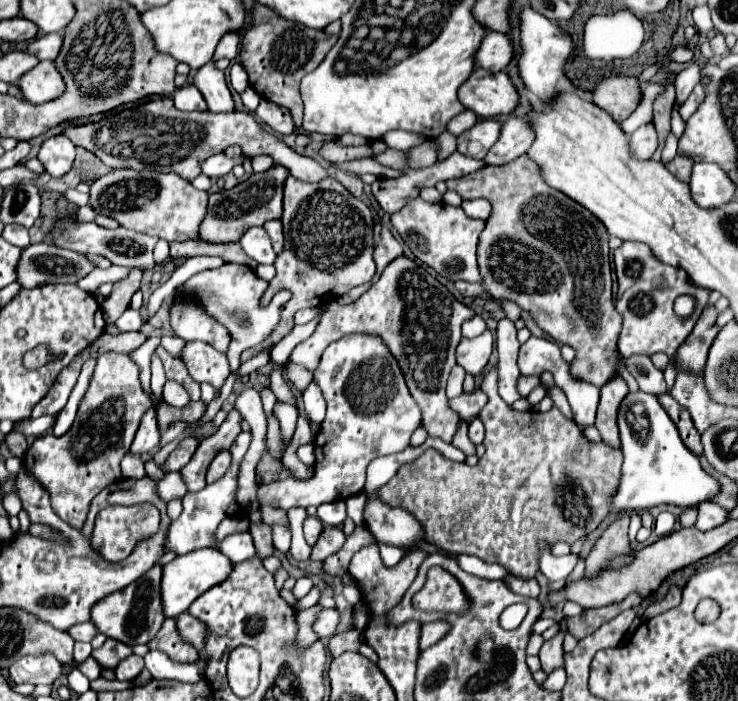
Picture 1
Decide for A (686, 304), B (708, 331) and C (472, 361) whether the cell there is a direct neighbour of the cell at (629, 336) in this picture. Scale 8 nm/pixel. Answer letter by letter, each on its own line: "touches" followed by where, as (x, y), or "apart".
A: touches (674, 303)
B: touches (689, 331)
C: apart

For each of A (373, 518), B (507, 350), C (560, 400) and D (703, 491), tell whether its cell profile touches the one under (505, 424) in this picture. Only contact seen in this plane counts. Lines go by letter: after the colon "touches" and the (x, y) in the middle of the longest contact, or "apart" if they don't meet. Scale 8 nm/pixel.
A: touches (404, 510)
B: touches (498, 391)
C: touches (562, 412)
D: touches (620, 479)

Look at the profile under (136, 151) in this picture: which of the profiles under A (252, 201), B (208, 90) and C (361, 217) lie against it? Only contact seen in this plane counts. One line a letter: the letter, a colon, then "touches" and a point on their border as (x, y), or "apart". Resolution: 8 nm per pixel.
A: touches (284, 166)
B: touches (220, 112)
C: touches (308, 181)

